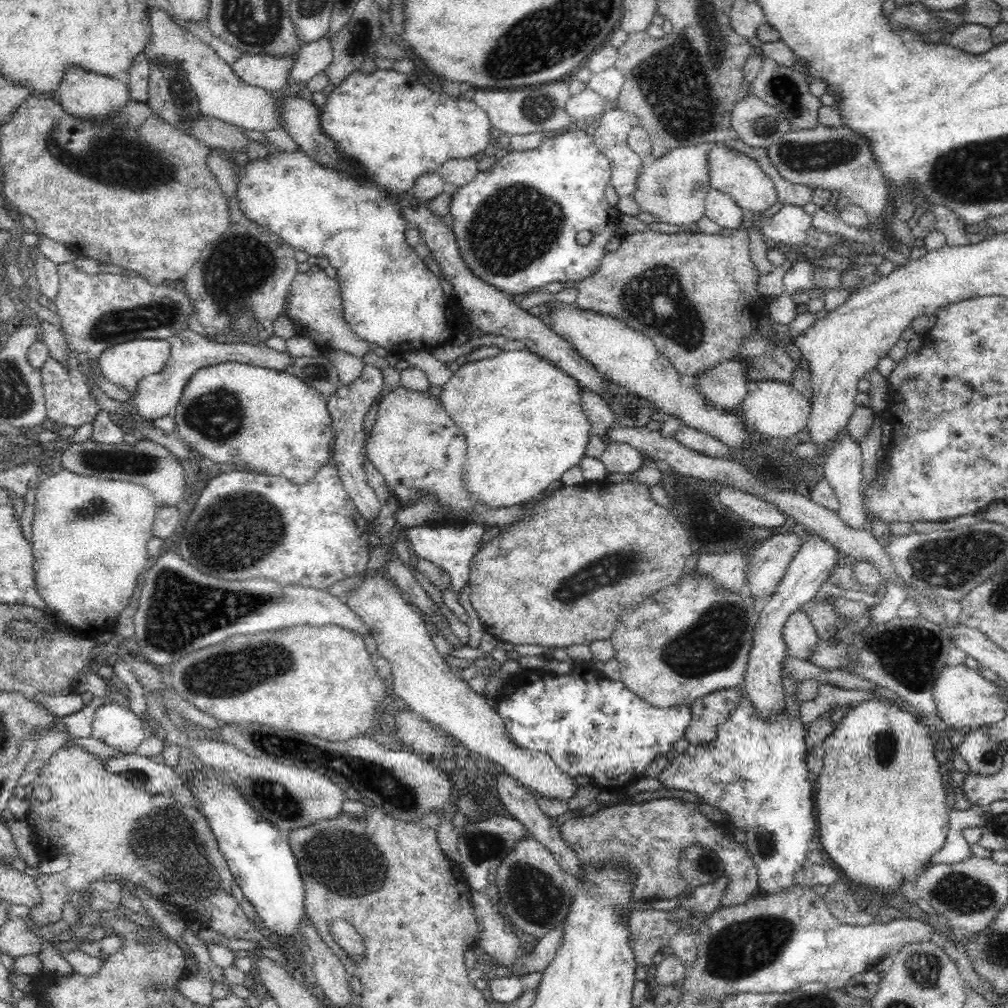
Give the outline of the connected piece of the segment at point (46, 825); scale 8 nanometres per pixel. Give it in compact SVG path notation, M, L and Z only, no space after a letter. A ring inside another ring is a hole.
M80 747L58 749L43 766L41 775L30 784L28 790L23 791L22 797L30 805L28 821L32 832L39 837L35 851L40 858L52 859L69 854L71 860L65 870L50 876L31 871L43 901L30 911L34 922L42 926L58 923L63 920L63 908L72 901L73 895L90 898L91 883L114 882L114 879L122 878L150 893L159 902L177 905L180 909L190 909L189 912L186 911L186 917L200 922L203 928L216 930L226 938L246 940L259 944L260 947L282 951L283 946L279 944L279 940L261 934L258 925L246 918L241 906L232 897L234 879L228 863L218 851L218 843L208 827L206 817L196 807L178 802L171 794L152 796L151 793L136 788L128 779L104 771L100 767L100 758ZM37 784L50 788L51 796L48 801L39 802L32 793L32 787ZM205 917L210 919L208 924L204 921Z

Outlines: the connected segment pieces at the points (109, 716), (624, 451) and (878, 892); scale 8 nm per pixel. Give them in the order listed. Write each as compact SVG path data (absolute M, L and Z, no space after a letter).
M123 703L99 706L93 716L92 738L122 754L131 755L147 737L142 722Z
M625 443L606 446L601 458L606 473L631 474L641 468L643 458L639 450Z
M868 700L858 703L852 710L846 714L846 717L840 722L837 728L828 735L823 742L824 756L822 756L822 767L817 776L818 788L815 793L814 806L818 814L818 829L816 834L819 836L822 848L830 857L830 860L836 864L838 870L846 875L852 885L859 886L868 892L873 900L889 900L894 896L899 896L902 886L907 882L907 878L917 878L921 873L929 868L933 856L938 854L946 842L946 836L949 829L948 814L946 806L946 791L942 774L940 773L939 762L936 761L935 751L938 749L936 742L928 735L928 730L922 724L918 723L912 713L906 709L900 710L894 702L882 700Z

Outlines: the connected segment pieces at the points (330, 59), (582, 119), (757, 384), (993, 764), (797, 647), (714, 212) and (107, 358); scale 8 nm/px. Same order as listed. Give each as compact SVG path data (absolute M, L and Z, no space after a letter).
M325 36L320 40L306 44L300 56L288 64L291 71L290 80L295 83L308 82L317 74L324 73L326 69L334 64L334 50L330 39Z
M586 88L582 92L570 96L564 102L564 111L566 111L570 120L583 125L586 122L597 120L611 106L611 103L604 101L602 95Z
M750 381L747 389L748 396L741 403L746 428L750 427L769 438L788 440L808 426L808 417L812 412L811 404L793 385L780 381Z
M978 728L967 734L960 743L958 751L968 765L972 775L992 776L1003 767L1005 748L988 739L988 735Z
M802 610L788 615L783 626L783 639L786 654L803 659L820 638L810 617Z
M711 188L705 201L704 212L705 216L714 220L722 229L735 230L736 224L740 224L744 210L728 194Z
M136 339L128 342L114 344L98 352L96 362L101 370L102 376L112 384L123 388L133 399L139 382L153 374L160 374L166 366L173 344L165 339Z

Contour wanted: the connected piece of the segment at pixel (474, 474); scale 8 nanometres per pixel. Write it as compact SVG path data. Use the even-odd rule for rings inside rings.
M523 345L505 347L496 356L462 365L443 386L442 407L466 435L465 484L490 509L522 504L538 496L564 472L580 465L591 438L591 425L584 415L583 389L563 370L530 352Z

